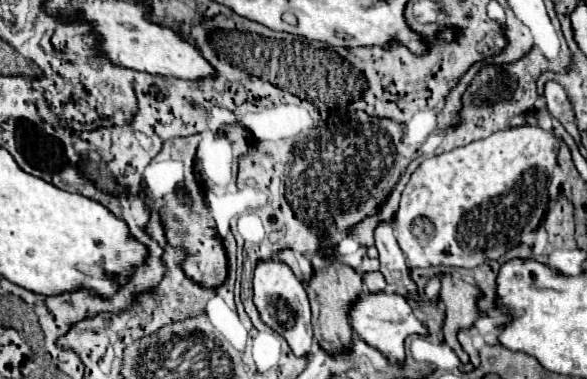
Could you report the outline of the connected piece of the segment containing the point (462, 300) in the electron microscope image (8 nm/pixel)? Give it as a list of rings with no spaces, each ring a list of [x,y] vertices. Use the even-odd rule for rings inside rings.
[[[449,273],[439,275],[439,281],[441,281],[441,289],[439,289],[437,297],[445,305],[445,323],[443,323],[445,343],[457,353],[457,357],[463,363],[469,363],[467,353],[463,351],[461,343],[457,341],[457,331],[469,329],[471,323],[479,317],[479,311],[475,307],[479,289]]]

